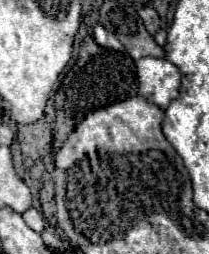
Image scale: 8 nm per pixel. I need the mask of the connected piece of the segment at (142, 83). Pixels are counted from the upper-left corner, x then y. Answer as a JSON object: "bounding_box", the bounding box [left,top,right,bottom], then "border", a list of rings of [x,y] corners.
{"bounding_box":[136,57,180,111],"border":[[[142,57],[136,61],[138,93],[148,101],[166,111],[166,107],[180,95],[180,71],[168,59]]]}

